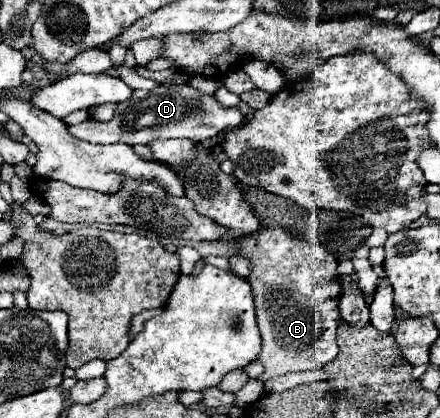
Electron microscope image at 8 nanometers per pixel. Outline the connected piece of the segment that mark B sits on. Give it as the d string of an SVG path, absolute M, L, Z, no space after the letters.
M266 228L260 234L246 236L240 242L240 246L242 246L242 256L250 258L252 262L252 272L248 282L254 292L258 328L262 332L260 360L264 364L264 374L260 376L260 380L268 380L286 372L320 370L326 362L334 360L338 354L336 326L342 322L338 310L338 298L342 294L342 288L338 284L336 258L324 246L304 242L282 228Z

